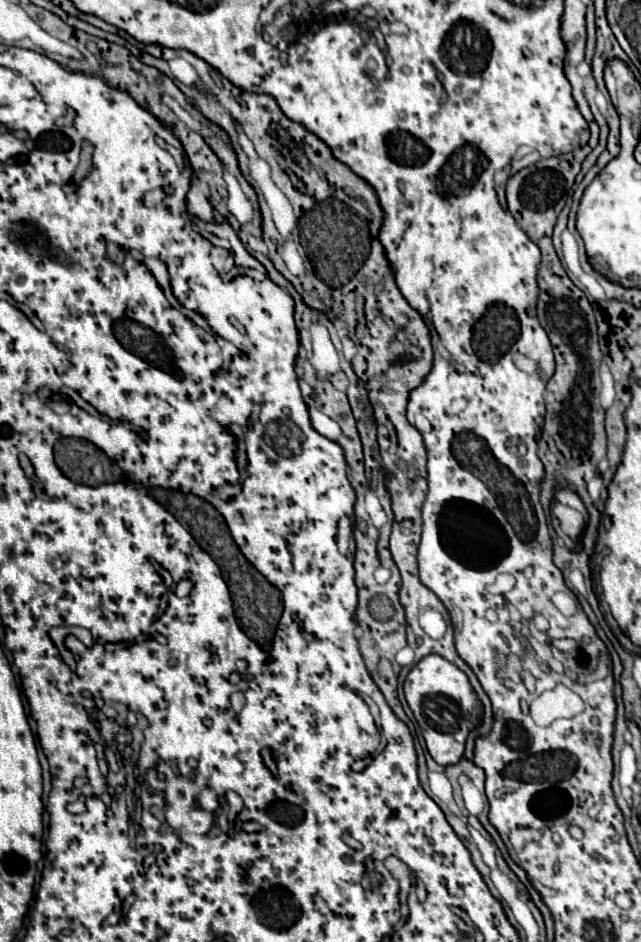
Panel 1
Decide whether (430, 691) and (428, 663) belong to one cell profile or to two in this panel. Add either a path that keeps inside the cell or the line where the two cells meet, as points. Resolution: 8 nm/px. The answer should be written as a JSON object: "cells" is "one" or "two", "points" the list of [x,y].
{"cells":"one","points":[[428,677]]}

